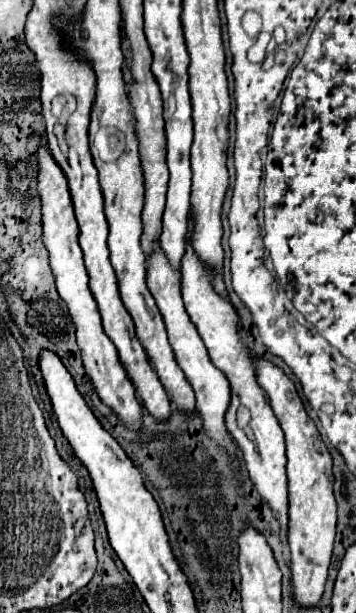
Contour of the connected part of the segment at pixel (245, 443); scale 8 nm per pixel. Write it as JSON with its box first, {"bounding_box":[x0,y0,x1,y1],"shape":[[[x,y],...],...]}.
{"bounding_box":[183,244,289,540],"shape":[[[187,244],[187,252],[183,258],[183,302],[185,310],[191,318],[191,322],[197,326],[211,362],[223,370],[223,374],[231,382],[231,404],[225,416],[227,430],[237,442],[245,468],[249,472],[249,478],[255,486],[255,490],[265,498],[267,506],[277,514],[277,522],[283,532],[283,540],[287,540],[287,524],[289,524],[289,496],[287,496],[287,474],[285,474],[285,440],[283,440],[283,430],[269,406],[269,396],[267,392],[257,384],[253,362],[251,362],[251,352],[245,346],[245,342],[239,336],[239,324],[237,316],[233,312],[233,306],[229,306],[227,300],[217,298],[213,286],[211,286],[211,270],[195,256],[193,248]]]}

